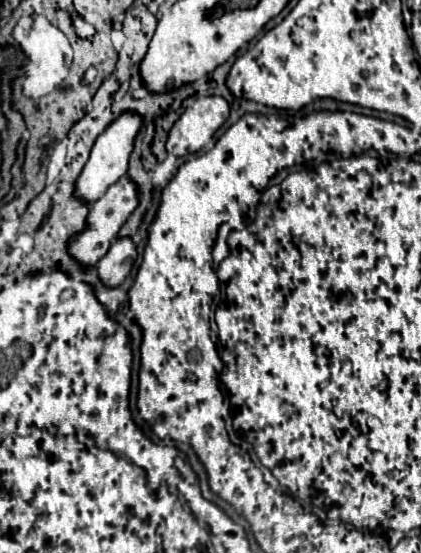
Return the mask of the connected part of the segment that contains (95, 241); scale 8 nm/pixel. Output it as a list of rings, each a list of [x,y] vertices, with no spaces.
[[[121,177],[115,185],[111,185],[107,189],[107,193],[95,201],[89,207],[89,217],[87,217],[87,227],[81,233],[75,233],[69,239],[69,255],[83,267],[95,267],[97,261],[109,251],[111,243],[115,241],[119,229],[123,227],[123,223],[127,221],[127,217],[131,215],[131,211],[137,207],[137,187],[129,177]]]

